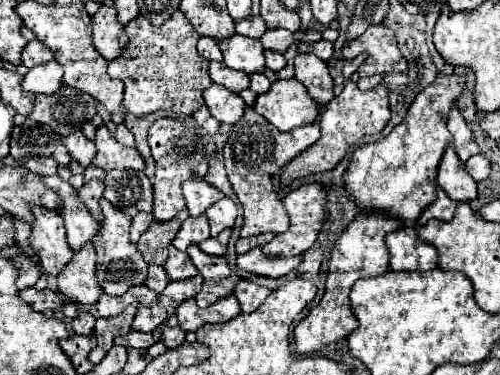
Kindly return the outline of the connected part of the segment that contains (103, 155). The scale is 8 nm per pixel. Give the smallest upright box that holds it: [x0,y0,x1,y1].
[93,125,145,171]

